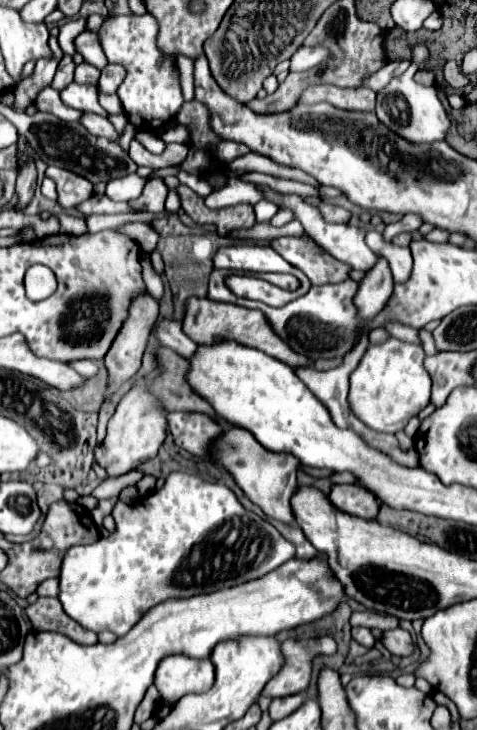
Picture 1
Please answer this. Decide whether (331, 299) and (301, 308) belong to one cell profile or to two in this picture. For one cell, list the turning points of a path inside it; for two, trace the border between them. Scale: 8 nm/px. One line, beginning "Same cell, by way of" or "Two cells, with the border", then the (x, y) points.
Same cell, by way of (317, 307)

